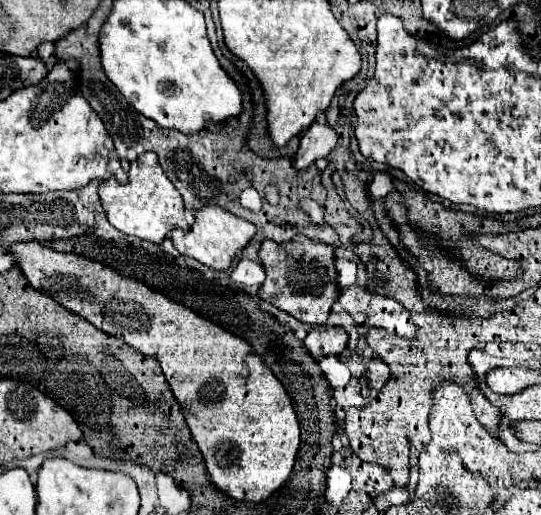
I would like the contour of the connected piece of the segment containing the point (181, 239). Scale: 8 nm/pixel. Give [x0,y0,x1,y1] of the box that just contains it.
[171,206,255,270]

